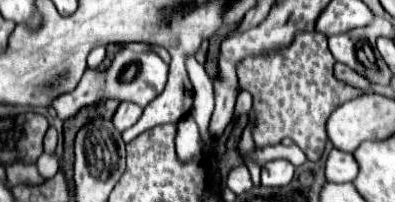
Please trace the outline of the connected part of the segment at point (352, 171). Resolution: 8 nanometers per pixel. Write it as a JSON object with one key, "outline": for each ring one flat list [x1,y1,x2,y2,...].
{"outline":[[332,149,326,161,326,179,330,183,350,183,358,177,358,163,354,161,352,153,342,153]]}

